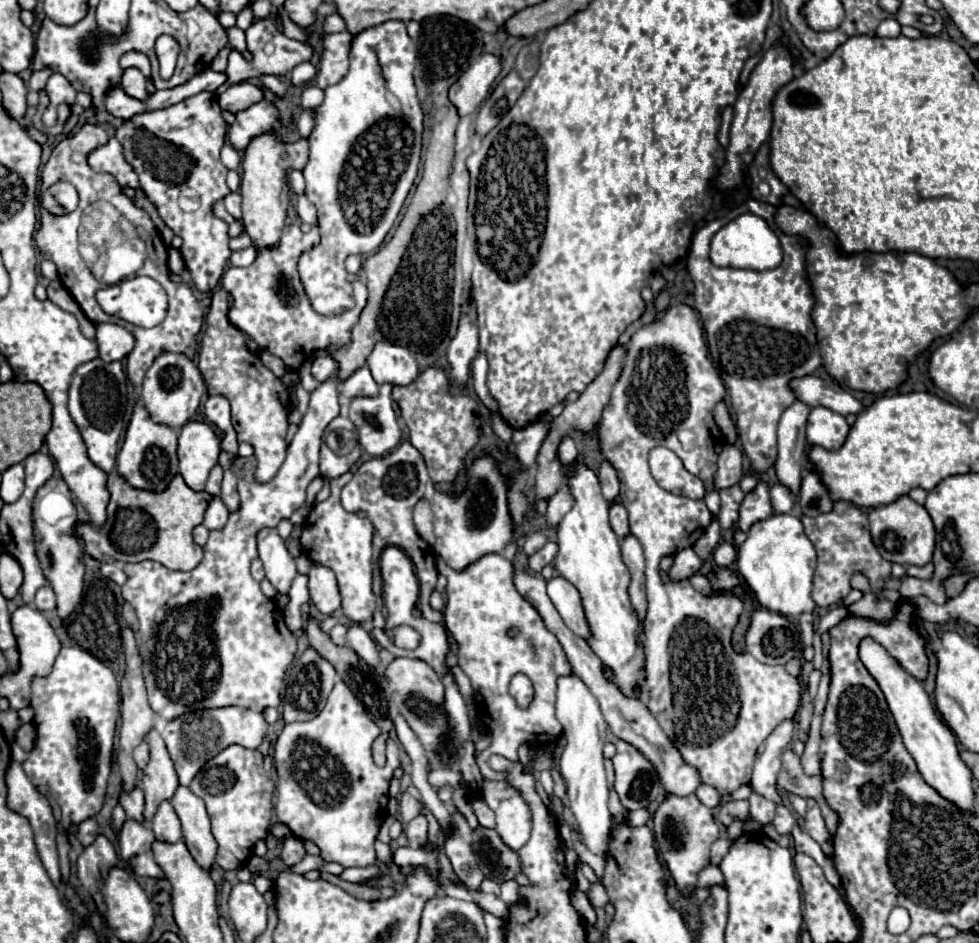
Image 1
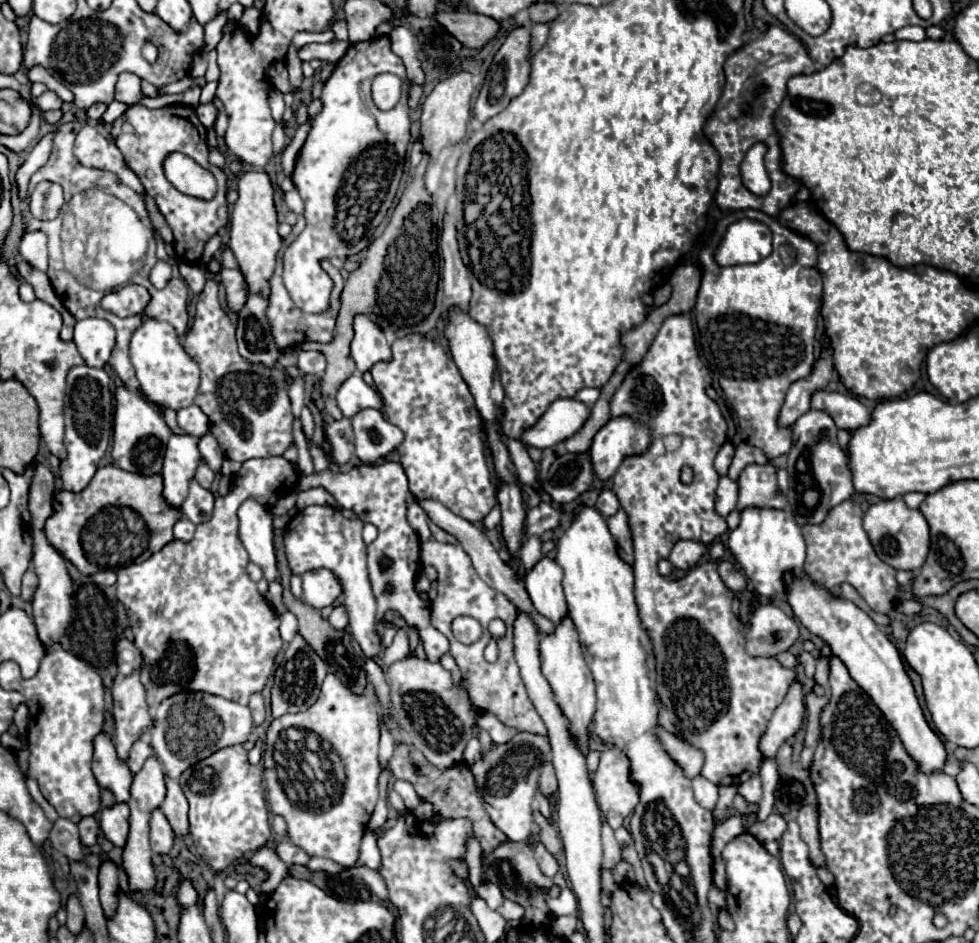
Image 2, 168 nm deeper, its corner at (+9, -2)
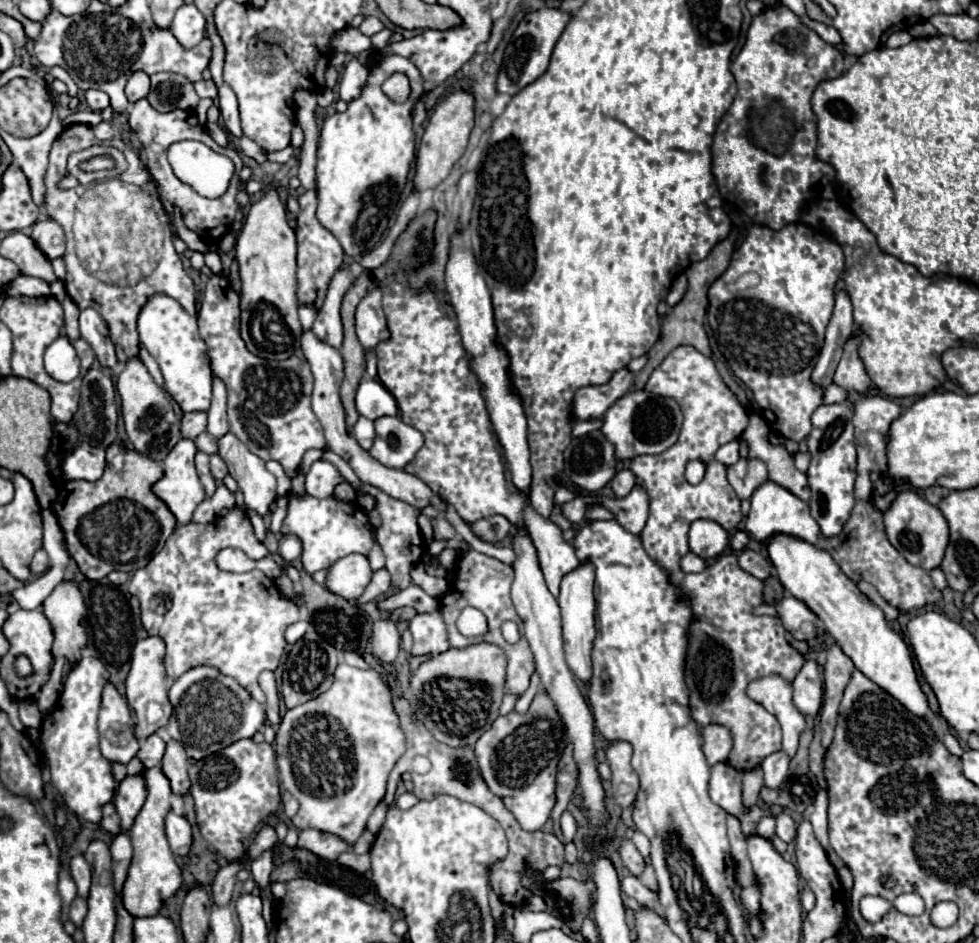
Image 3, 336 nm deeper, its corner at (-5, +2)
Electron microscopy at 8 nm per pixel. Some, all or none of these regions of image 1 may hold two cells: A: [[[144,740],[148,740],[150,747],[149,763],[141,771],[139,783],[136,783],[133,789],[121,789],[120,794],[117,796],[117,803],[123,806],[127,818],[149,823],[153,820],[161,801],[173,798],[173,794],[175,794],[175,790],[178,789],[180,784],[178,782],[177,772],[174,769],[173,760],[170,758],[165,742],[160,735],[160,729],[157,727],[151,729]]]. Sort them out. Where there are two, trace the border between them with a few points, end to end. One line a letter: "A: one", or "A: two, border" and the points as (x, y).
A: two, border (139, 783), (143, 792), (142, 815), (144, 821)

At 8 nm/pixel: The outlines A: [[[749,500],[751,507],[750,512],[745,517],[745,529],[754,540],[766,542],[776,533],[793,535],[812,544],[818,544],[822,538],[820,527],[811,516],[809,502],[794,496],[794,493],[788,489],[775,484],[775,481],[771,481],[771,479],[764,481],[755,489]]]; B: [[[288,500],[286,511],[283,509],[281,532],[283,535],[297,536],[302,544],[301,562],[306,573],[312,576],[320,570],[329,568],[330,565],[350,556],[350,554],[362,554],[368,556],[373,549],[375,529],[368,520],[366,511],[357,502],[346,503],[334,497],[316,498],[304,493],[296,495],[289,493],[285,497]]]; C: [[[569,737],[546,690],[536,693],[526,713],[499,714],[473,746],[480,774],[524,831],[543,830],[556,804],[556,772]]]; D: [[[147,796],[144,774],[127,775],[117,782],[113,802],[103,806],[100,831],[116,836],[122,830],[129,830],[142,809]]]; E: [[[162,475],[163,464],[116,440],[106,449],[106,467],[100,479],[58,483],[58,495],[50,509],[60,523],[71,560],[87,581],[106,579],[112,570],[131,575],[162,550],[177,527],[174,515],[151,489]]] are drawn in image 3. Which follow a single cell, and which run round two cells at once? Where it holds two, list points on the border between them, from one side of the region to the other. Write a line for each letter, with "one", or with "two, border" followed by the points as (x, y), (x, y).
A: one
B: one
C: one
D: two, border (113, 801), (118, 815), (122, 829)
E: one

